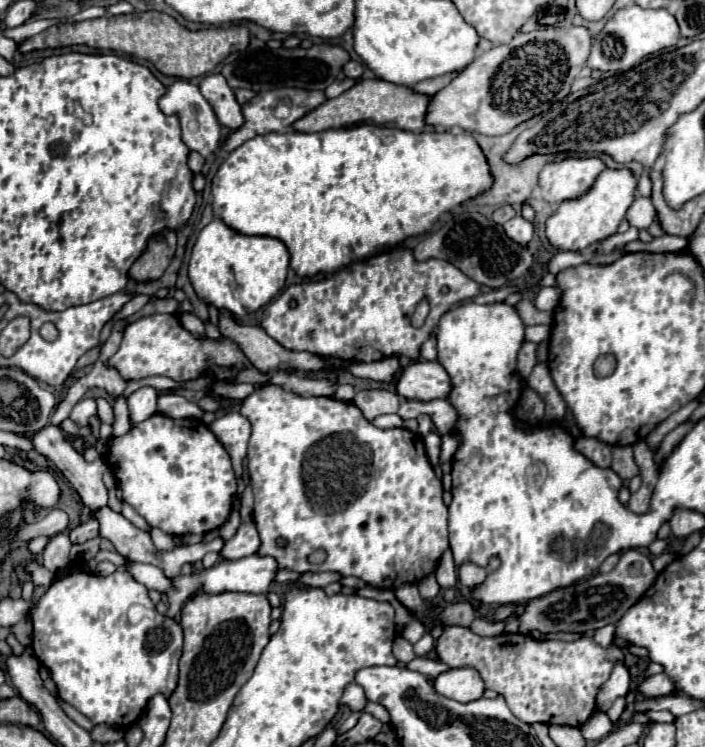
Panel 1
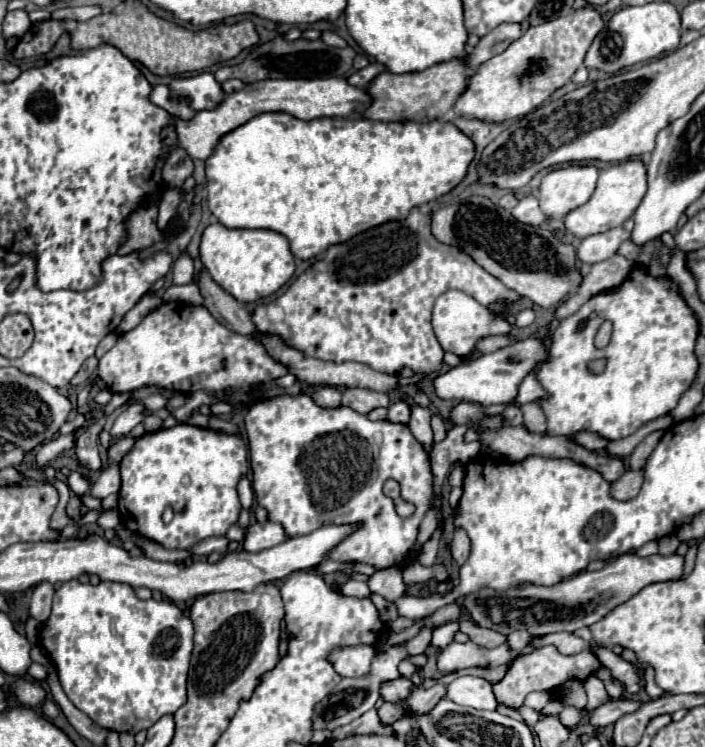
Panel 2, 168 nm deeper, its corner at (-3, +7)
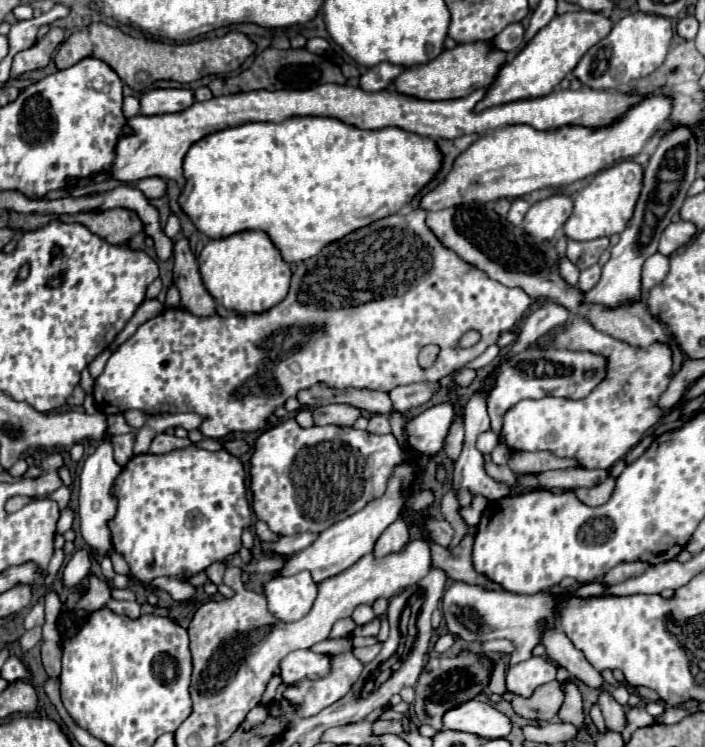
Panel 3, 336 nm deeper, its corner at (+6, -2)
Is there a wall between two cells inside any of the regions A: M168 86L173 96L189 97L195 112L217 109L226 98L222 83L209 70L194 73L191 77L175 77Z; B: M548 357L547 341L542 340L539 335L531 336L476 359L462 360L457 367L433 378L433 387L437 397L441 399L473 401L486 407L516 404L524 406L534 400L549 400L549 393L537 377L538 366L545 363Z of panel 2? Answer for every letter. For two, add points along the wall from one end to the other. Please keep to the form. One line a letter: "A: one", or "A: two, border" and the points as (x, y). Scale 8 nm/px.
A: one
B: two, border (537, 368), (532, 369), (517, 385), (513, 400), (514, 404)

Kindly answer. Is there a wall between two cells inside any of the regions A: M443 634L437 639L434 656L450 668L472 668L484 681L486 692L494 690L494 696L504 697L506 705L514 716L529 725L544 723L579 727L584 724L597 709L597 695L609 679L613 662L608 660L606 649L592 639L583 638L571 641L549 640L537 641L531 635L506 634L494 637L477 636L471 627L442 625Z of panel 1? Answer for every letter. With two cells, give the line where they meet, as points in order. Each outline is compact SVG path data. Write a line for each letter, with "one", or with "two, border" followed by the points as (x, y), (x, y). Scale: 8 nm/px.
A: one

